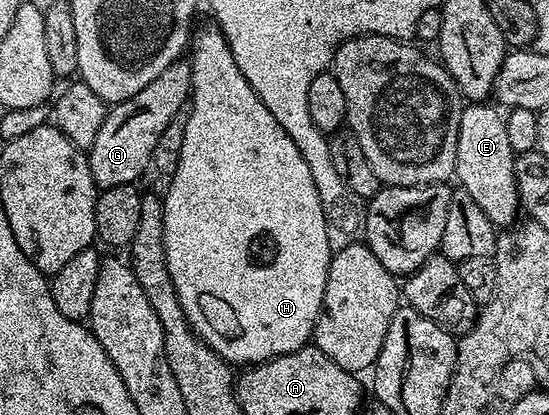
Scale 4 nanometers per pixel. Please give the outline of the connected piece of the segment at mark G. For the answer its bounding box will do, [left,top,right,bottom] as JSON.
[87,58,191,189]

